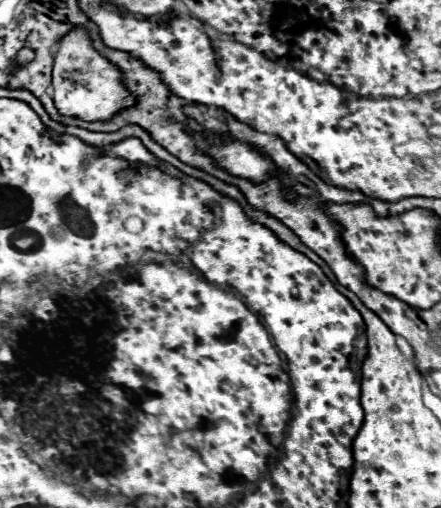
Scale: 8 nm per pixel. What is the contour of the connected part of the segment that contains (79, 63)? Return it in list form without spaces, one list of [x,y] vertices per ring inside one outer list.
[[[74,27],[60,41],[54,59],[52,87],[58,111],[62,115],[80,117],[84,121],[110,119],[114,113],[124,109],[124,103],[128,103],[128,95],[124,95],[124,87],[120,87],[120,75],[116,75],[116,67],[112,67],[112,63],[108,63],[108,59],[104,59],[92,47],[84,27]]]

